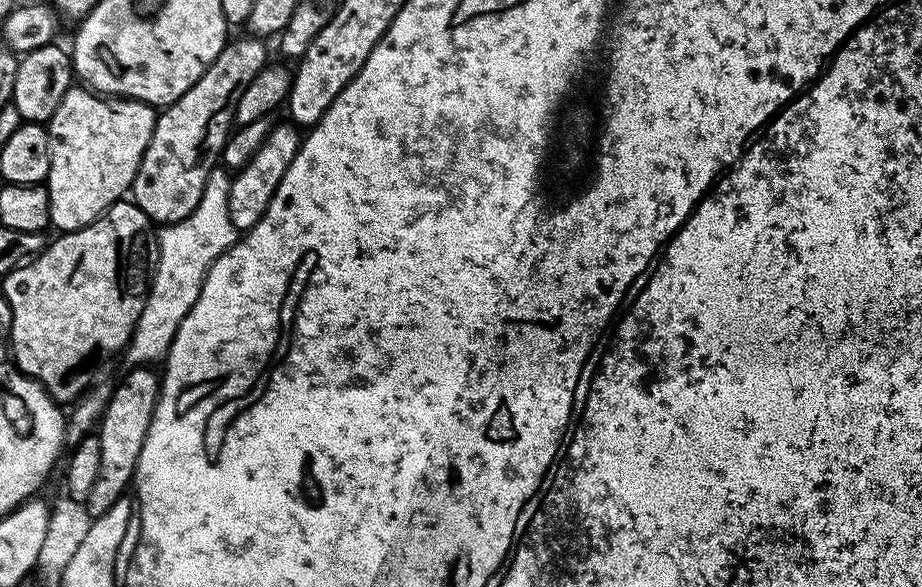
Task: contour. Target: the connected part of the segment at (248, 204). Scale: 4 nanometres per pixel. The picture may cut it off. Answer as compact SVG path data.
M277 123L262 142L260 149L246 162L246 166L231 177L228 209L230 222L234 222L237 230L250 230L266 214L286 170L290 170L290 162L294 162L294 158L300 153L302 136L295 131L299 132L291 123Z

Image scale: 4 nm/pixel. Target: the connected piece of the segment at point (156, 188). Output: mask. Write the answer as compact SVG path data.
M229 39L224 49L214 58L212 65L205 70L202 78L182 94L173 104L167 105L157 115L156 125L152 131L150 142L140 159L136 177L132 180L130 189L131 203L137 204L146 214L153 225L176 224L186 218L202 202L202 194L206 190L206 182L210 178L213 168L217 167L224 151L224 144L234 128L236 107L242 94L254 82L256 75L269 63L268 52L263 48L263 43L255 39L248 40Z

